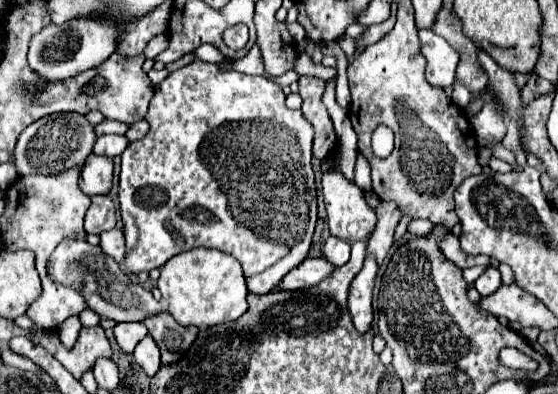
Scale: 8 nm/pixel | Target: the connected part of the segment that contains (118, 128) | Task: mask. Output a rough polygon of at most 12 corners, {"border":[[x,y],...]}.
{"border":[[101,121],[95,125],[97,137],[107,133],[125,135],[129,129],[121,121]]}

